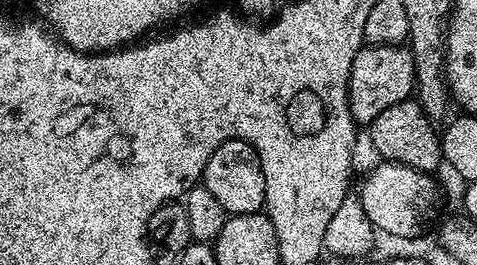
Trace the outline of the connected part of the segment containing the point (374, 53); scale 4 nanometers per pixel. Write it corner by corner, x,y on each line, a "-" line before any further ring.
365,45
354,57
348,78
348,108
360,125
371,125
374,117
390,105
398,105
413,94
416,86
416,62
407,46
377,47

